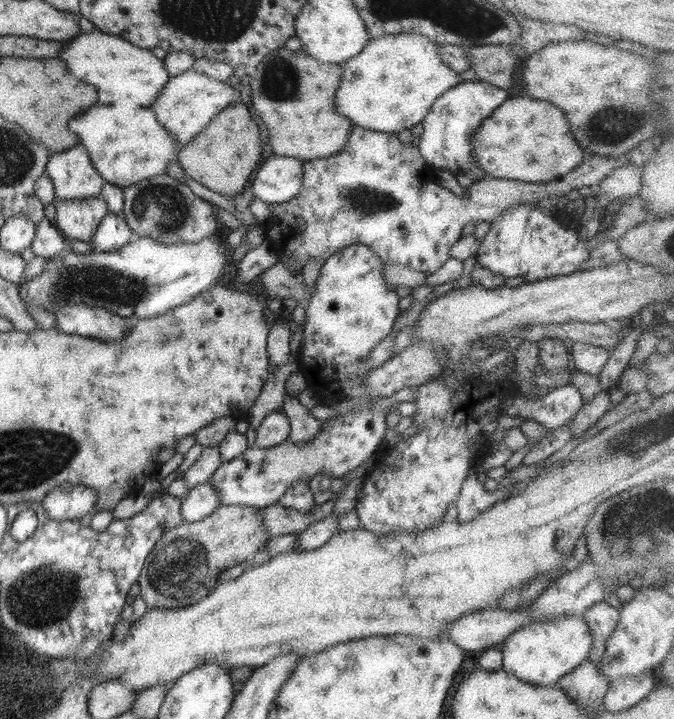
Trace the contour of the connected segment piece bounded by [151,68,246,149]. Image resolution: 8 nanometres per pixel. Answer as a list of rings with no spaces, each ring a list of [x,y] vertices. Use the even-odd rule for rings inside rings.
[[[194,69],[187,70],[178,76],[170,77],[163,86],[160,94],[155,98],[151,109],[155,112],[156,120],[177,140],[177,146],[181,149],[197,134],[200,134],[212,118],[214,118],[226,106],[244,102],[246,99],[230,87],[226,81],[211,79]]]

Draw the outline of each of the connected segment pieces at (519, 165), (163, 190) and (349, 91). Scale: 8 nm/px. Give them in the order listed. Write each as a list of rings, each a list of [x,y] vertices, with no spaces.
[[[513,94],[471,136],[473,159],[492,178],[545,183],[566,176],[584,160],[584,150],[569,133],[567,118],[557,106]]]
[[[167,173],[142,179],[123,187],[122,216],[136,237],[152,238],[164,245],[178,243],[198,244],[222,232],[216,218],[216,206],[192,193],[187,183],[170,177]]]
[[[405,32],[370,39],[360,54],[342,64],[343,71],[333,102],[336,112],[345,116],[354,127],[380,133],[397,134],[401,130],[408,130],[420,124],[434,101],[450,90],[450,87],[461,83],[460,72],[454,72],[440,60],[437,51],[439,46],[440,44],[432,42],[423,34]]]

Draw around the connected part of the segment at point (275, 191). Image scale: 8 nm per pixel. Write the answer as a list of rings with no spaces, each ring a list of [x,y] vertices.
[[[272,155],[259,164],[250,192],[255,199],[260,199],[269,206],[283,204],[299,193],[302,175],[302,160]]]

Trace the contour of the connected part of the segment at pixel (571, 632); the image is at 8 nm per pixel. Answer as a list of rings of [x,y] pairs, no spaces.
[[[569,614],[564,618],[529,624],[513,632],[503,642],[502,669],[530,685],[554,687],[563,676],[587,660],[592,645],[593,635],[583,615]]]

